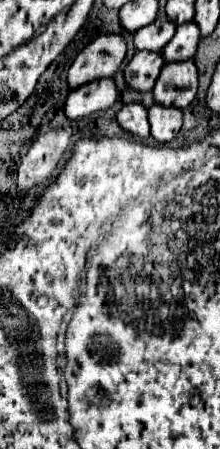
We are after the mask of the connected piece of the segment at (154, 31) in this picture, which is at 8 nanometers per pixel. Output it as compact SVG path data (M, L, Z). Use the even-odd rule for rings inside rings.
M158 16L154 22L134 32L134 46L136 50L162 50L162 46L170 42L174 32L176 32L176 24L168 20L168 16Z

